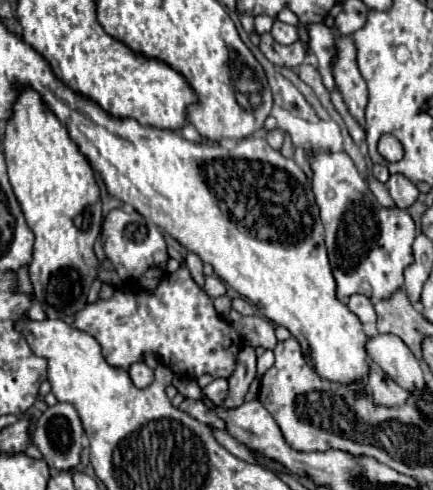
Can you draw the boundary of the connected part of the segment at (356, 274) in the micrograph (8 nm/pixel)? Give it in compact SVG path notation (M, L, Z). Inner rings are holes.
M344 151L316 153L310 161L314 171L312 191L320 207L320 219L326 227L326 247L338 285L338 299L344 301L354 293L388 299L402 287L402 271L414 261L412 241L416 231L412 217L404 209L382 207ZM362 281L366 281L366 285L362 285Z

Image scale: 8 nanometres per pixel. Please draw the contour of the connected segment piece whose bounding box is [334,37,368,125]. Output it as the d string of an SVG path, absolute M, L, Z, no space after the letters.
M338 37L336 49L338 49L338 59L334 61L336 87L344 95L344 101L350 109L350 115L360 125L364 125L368 91L366 91L366 81L362 79L358 65L356 65L356 47L354 47L350 37Z

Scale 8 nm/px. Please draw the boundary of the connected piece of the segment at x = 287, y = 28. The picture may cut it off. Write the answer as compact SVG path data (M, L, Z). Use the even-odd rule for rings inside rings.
M274 19L274 25L272 25L272 37L282 43L282 45L292 45L294 41L298 41L298 31L294 25L288 25L288 23L282 23L278 19Z

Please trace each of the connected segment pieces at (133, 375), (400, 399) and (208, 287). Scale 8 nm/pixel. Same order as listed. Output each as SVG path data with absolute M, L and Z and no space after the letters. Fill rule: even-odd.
M134 363L130 367L128 375L130 375L130 379L132 379L132 383L136 387L148 387L152 383L152 379L154 379L154 371L146 363Z
M374 367L368 375L368 381L366 381L366 387L372 389L372 399L374 399L374 405L386 405L386 407L392 407L392 405L402 405L406 403L406 399L410 397L408 391L404 391L402 387L398 387L390 377L386 377L378 367Z
M205 276L204 290L211 298L219 297L226 294L226 288L221 280L215 276Z

